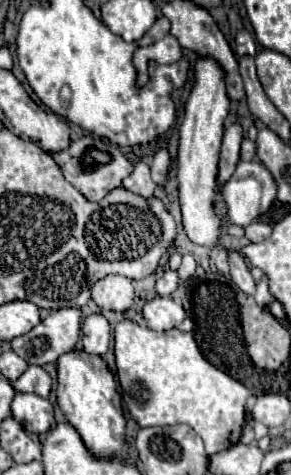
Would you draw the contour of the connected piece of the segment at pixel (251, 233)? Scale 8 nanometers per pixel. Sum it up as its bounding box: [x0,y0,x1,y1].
[245,222,271,242]

